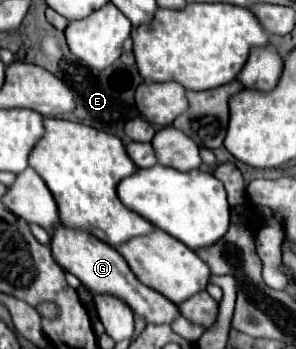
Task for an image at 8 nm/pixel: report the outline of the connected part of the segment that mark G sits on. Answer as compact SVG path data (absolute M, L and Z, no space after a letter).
M57 227L57 231L53 231L53 235L51 235L51 251L53 251L55 261L65 271L73 273L81 281L83 287L87 287L91 293L97 293L97 295L113 295L113 297L121 299L145 323L161 325L161 323L173 323L175 319L181 317L175 303L171 303L159 291L153 291L151 287L143 285L135 277L135 273L129 269L127 261L115 247L97 243L97 239L93 239L91 235L85 235L85 231L69 231L65 227Z

